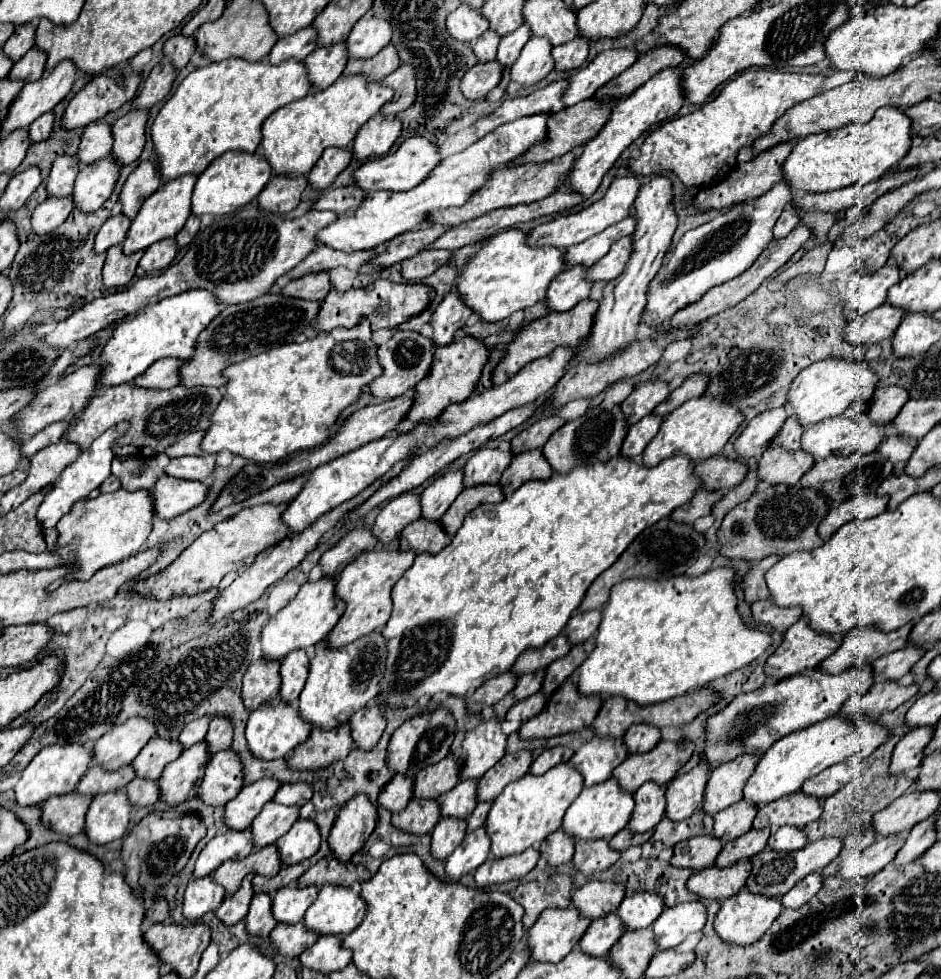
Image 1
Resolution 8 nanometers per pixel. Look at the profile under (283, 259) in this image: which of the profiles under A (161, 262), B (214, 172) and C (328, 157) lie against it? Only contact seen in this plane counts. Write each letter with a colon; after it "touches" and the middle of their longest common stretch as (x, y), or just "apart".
A: touches (160, 271)
B: touches (235, 210)
C: apart

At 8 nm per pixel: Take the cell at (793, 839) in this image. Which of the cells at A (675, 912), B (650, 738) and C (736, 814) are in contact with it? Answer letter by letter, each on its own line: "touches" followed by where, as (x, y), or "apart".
A: apart
B: apart
C: apart

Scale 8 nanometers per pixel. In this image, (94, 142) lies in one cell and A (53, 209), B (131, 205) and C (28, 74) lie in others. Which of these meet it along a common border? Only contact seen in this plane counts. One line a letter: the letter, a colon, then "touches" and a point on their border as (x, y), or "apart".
A: apart
B: apart
C: apart

